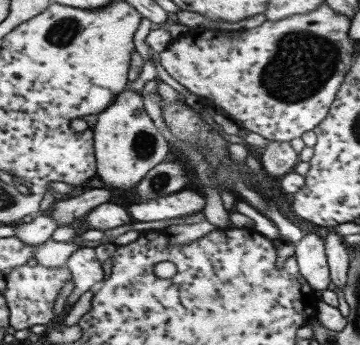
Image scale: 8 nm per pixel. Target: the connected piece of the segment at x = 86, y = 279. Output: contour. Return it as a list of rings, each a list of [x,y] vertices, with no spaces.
[[[80,246],[66,260],[67,269],[73,281],[73,289],[66,298],[68,304],[73,305],[83,292],[87,292],[93,285],[103,280],[102,266],[95,259],[94,248],[90,247]]]

